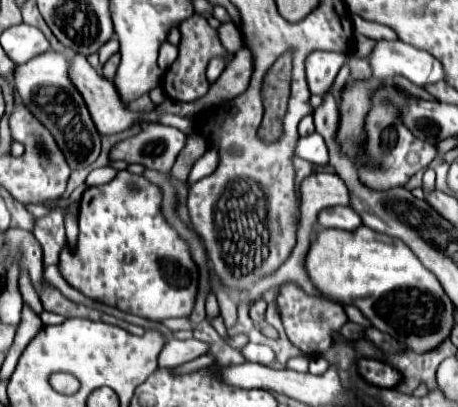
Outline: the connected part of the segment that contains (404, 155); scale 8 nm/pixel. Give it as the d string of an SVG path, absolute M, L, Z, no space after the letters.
M379 101L373 105L373 109L367 115L367 153L369 157L379 163L379 169L359 169L359 181L371 189L391 189L391 187L403 187L409 177L421 169L427 169L427 165L437 157L435 145L427 141L419 141L399 119L399 107L391 101Z

